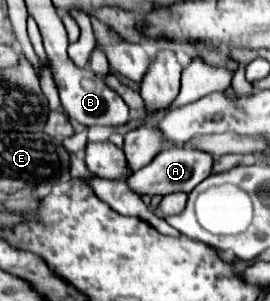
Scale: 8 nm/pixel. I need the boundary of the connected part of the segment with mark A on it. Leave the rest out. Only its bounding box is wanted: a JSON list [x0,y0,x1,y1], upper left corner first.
[128,148,212,194]

